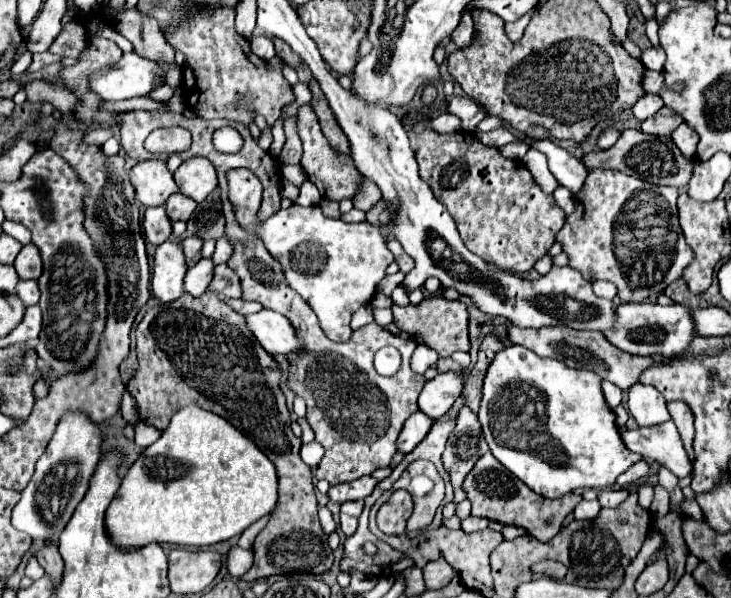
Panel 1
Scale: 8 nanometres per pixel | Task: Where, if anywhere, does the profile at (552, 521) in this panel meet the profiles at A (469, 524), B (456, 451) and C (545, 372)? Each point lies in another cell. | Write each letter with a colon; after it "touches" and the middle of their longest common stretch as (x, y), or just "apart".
A: touches (480, 516)
B: touches (469, 471)
C: touches (525, 483)

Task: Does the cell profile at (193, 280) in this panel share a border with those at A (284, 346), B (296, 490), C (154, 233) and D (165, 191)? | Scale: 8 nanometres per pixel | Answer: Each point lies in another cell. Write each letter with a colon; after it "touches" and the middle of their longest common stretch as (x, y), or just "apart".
A: apart
B: touches (193, 295)
C: apart
D: apart

